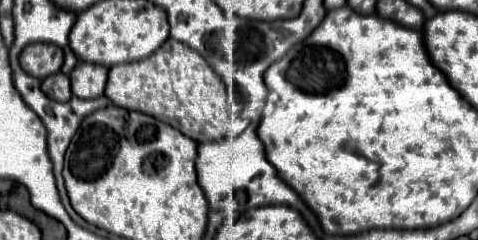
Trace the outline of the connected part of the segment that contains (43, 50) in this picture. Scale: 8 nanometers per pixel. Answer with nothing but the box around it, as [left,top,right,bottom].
[20,42,64,80]

